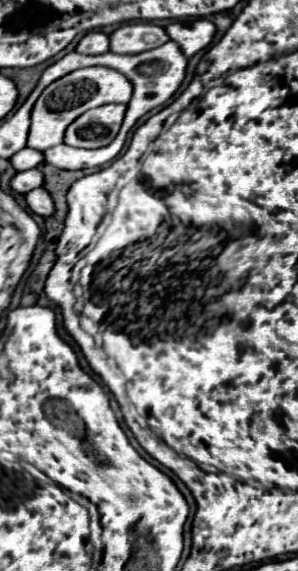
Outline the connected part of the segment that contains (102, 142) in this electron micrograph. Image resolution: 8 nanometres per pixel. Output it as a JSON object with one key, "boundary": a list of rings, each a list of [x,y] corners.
{"boundary":[[[125,104],[101,106],[97,110],[89,110],[69,126],[65,132],[65,144],[77,148],[103,148],[107,146],[119,132]]]}

